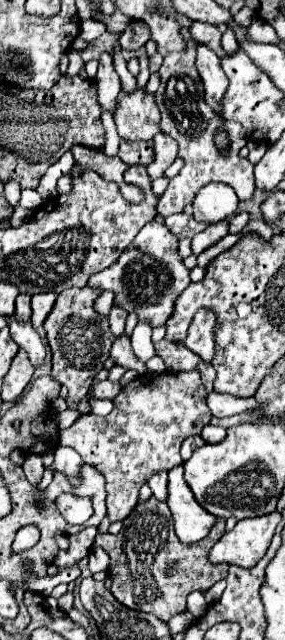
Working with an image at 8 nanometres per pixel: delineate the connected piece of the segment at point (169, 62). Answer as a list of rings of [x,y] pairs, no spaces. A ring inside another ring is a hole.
[[[180,28],[180,32],[184,34],[184,38],[188,38],[188,48],[182,56],[178,56],[174,52],[164,58],[164,64],[160,68],[160,88],[154,94],[156,106],[160,108],[160,114],[162,114],[160,128],[164,134],[168,134],[170,138],[174,138],[178,142],[178,156],[184,160],[182,170],[178,172],[178,176],[174,176],[170,180],[164,196],[158,202],[158,214],[164,218],[178,214],[184,210],[186,204],[192,204],[196,192],[202,186],[206,186],[208,182],[222,182],[222,184],[232,186],[240,200],[248,200],[254,192],[254,174],[252,174],[254,166],[246,158],[238,156],[238,150],[242,146],[246,146],[246,142],[248,142],[246,130],[240,124],[230,122],[230,140],[232,140],[230,150],[226,154],[220,154],[218,148],[214,148],[214,128],[218,128],[218,124],[222,124],[222,118],[214,116],[214,112],[210,112],[210,106],[204,102],[204,96],[202,96],[202,82],[194,68],[198,44],[186,28]],[[170,78],[188,78],[186,82],[192,80],[190,90],[188,90],[188,86],[184,86],[184,100],[180,100],[180,96],[178,96],[178,100],[168,98],[168,80]]]

